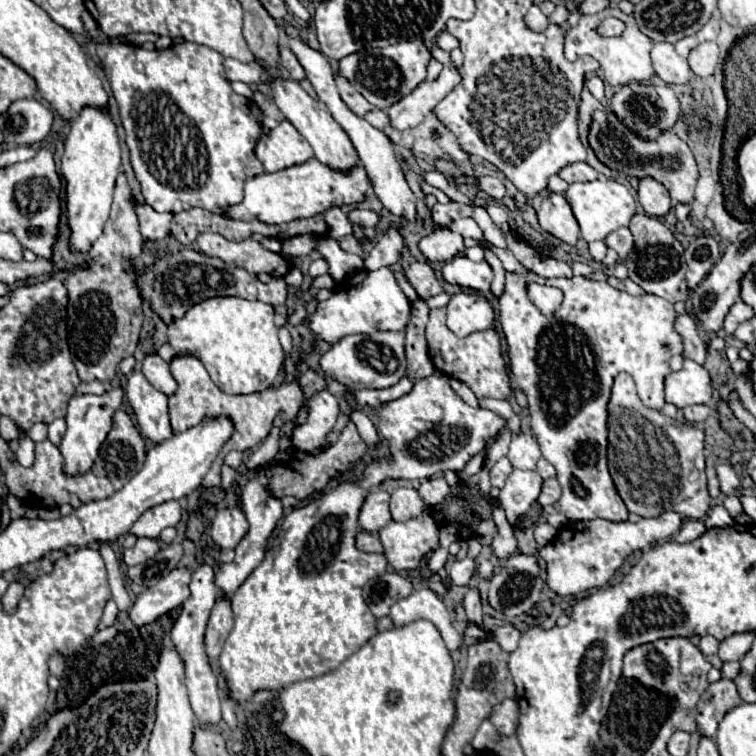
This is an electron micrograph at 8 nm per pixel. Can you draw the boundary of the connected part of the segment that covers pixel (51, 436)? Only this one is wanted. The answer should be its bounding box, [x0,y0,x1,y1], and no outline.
[48,418,66,446]

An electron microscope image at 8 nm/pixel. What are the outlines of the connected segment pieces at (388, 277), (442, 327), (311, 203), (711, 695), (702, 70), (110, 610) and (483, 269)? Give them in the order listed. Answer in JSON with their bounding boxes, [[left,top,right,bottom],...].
[[310,268,410,342],[426,308,512,400],[228,158,372,224],[696,678,742,738],[688,42,718,78],[98,599,119,630],[442,256,494,294]]

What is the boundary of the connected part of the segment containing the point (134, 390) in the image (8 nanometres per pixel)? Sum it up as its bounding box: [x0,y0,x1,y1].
[126,368,172,444]

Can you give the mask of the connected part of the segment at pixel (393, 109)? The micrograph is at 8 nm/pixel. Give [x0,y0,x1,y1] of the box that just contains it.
[388,48,460,130]

